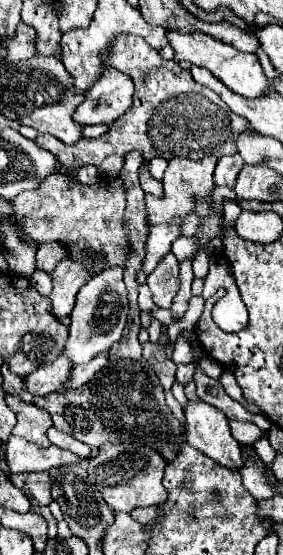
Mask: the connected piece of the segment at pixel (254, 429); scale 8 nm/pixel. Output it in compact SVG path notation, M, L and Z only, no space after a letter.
M231 421L231 433L233 437L241 443L241 445L253 445L257 439L261 439L263 435L267 435L265 431L261 431L257 425L253 423L243 423L243 421Z

